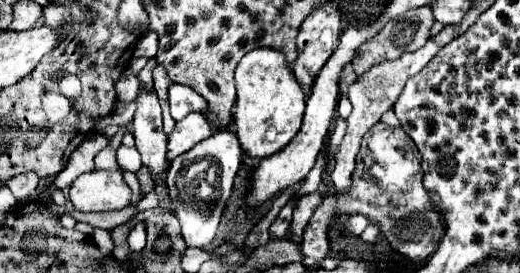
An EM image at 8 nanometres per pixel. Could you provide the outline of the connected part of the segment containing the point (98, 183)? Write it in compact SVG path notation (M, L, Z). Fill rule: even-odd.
M93 170L71 184L69 200L79 212L113 212L131 204L131 188L119 170Z

